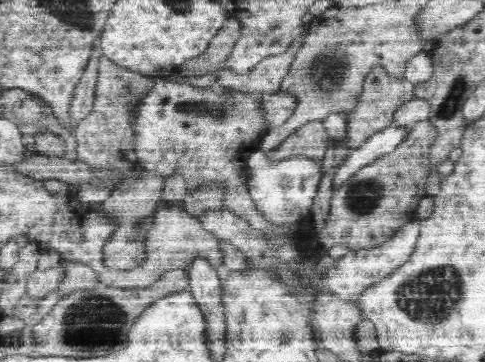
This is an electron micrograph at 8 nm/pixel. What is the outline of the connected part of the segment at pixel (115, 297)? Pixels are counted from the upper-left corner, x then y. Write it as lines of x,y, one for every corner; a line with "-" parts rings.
174,267
164,271
154,283
146,287
121,287
97,282
90,289
76,289
72,293
61,296
51,311
43,317
42,323
35,324
34,327
27,325
24,327
26,333
32,331
32,337
40,337
40,341
48,339
68,345
90,343
90,341
124,343
130,327
147,306
168,293
190,289
189,275
187,268
184,267

